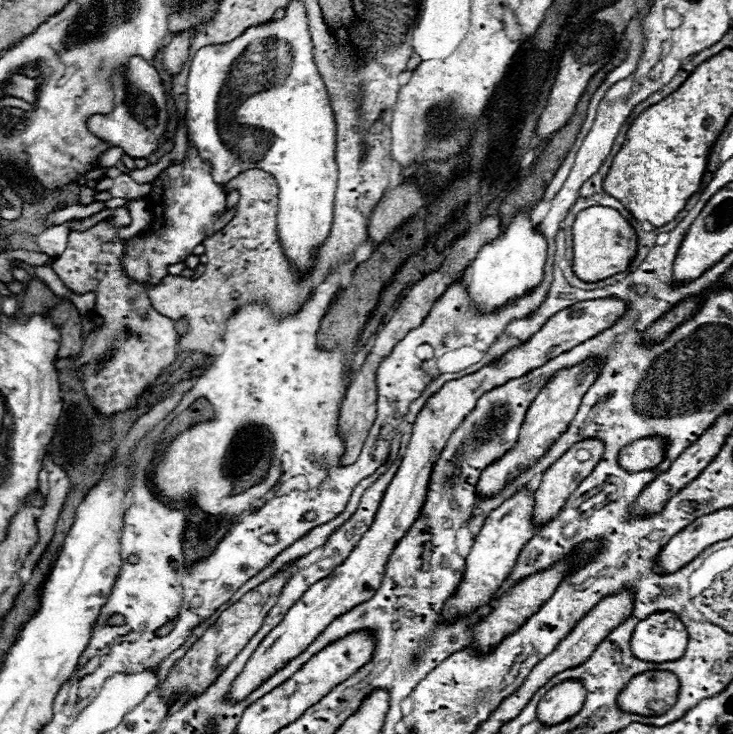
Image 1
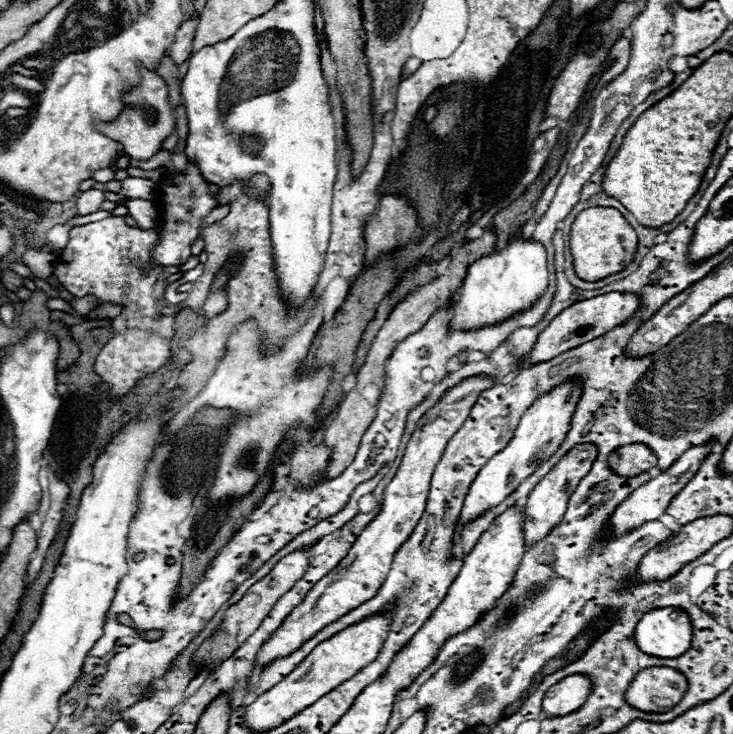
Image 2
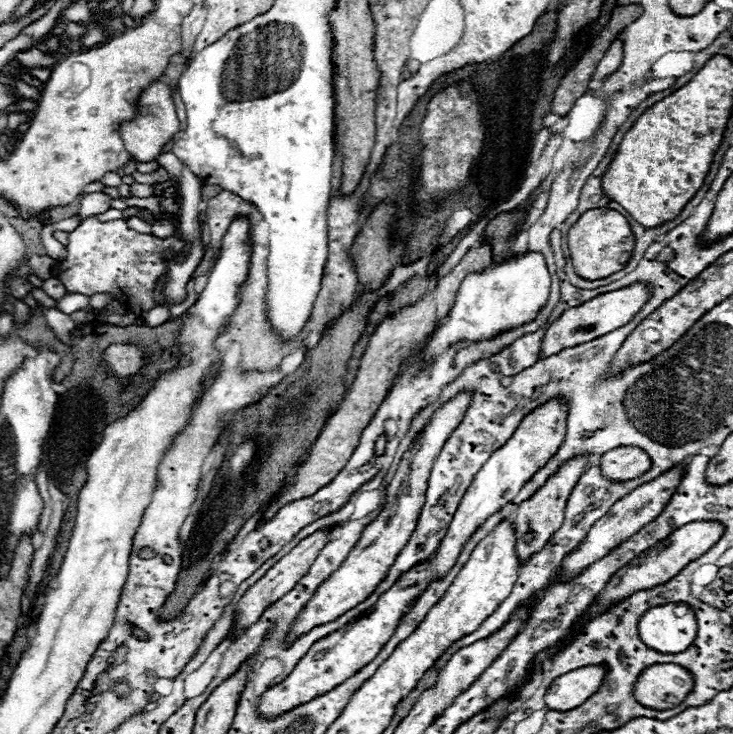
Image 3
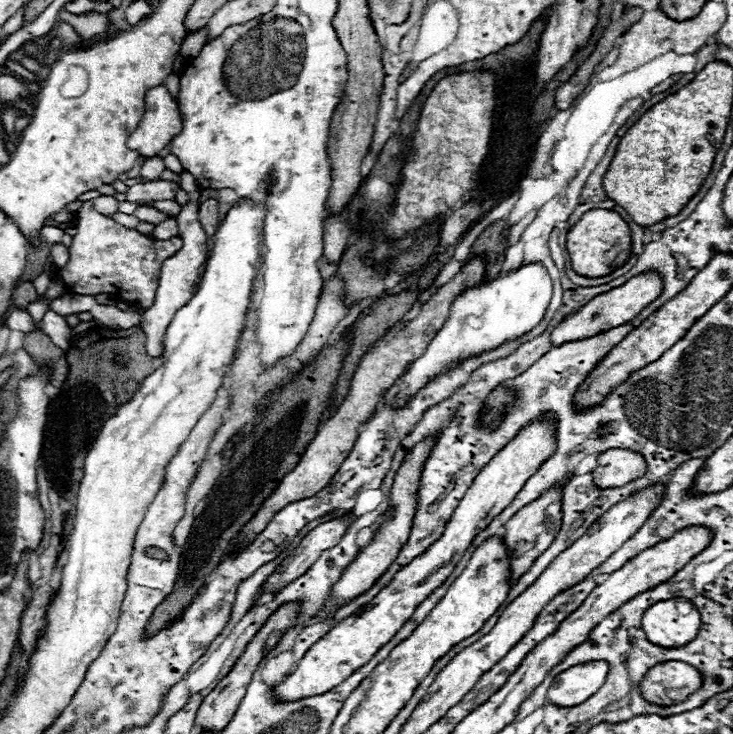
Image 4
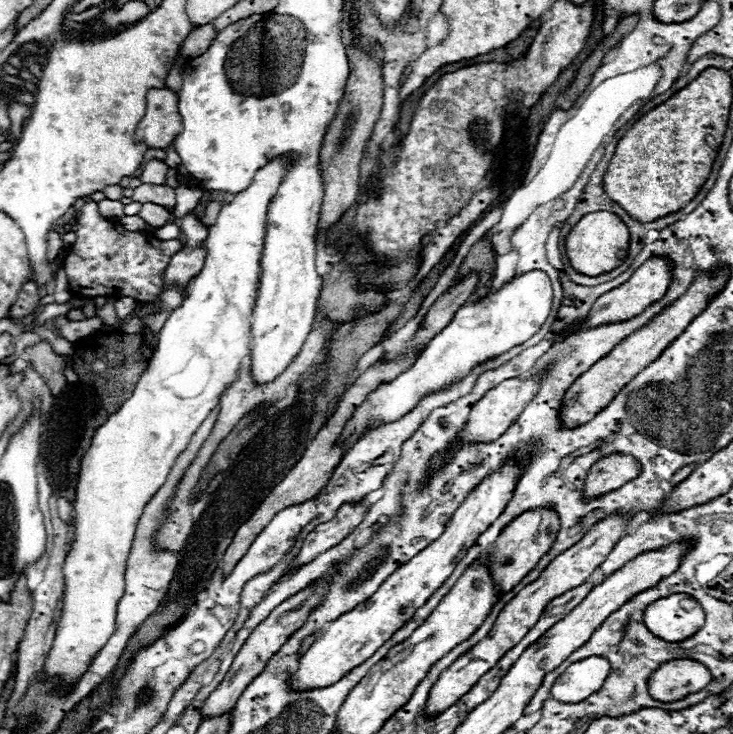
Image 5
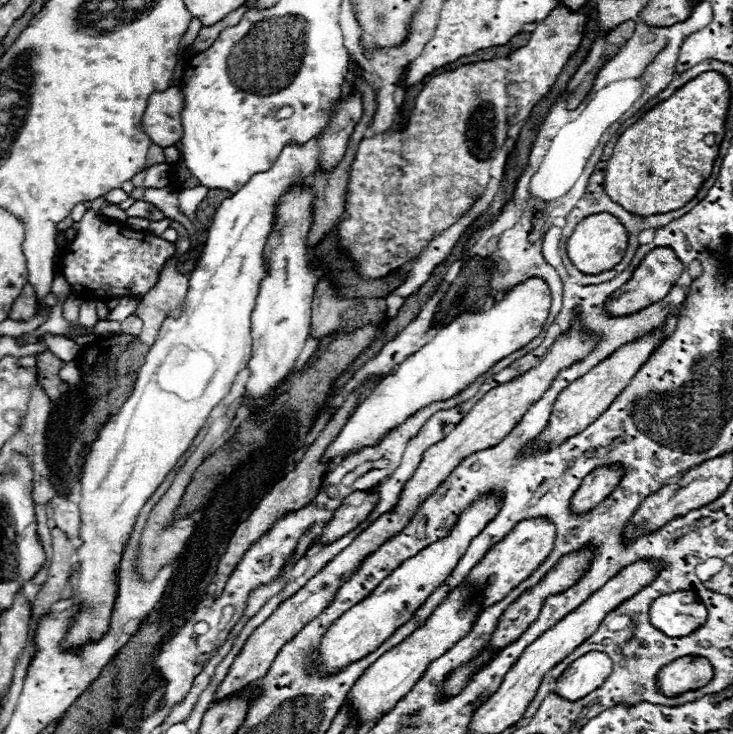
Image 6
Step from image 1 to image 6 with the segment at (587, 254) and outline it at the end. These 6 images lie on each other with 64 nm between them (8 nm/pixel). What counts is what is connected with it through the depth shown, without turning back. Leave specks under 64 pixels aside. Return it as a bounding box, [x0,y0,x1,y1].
[566,212,628,274]

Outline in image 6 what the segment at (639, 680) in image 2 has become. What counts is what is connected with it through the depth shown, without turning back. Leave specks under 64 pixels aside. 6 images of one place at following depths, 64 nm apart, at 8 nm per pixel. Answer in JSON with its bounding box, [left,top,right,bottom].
[656,656,714,698]

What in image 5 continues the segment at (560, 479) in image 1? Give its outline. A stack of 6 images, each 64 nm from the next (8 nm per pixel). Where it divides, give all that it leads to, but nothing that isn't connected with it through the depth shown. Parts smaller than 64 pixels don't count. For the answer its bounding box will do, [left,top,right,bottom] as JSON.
[488,506,560,592]

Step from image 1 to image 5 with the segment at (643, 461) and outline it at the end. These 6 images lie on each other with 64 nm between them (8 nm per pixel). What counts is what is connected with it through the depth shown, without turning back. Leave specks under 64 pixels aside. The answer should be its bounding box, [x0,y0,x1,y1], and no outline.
[586,454,642,496]

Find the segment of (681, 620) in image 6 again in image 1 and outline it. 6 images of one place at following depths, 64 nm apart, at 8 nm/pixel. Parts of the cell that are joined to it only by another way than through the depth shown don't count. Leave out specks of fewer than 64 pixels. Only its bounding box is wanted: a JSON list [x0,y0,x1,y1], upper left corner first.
[630,612,688,662]

